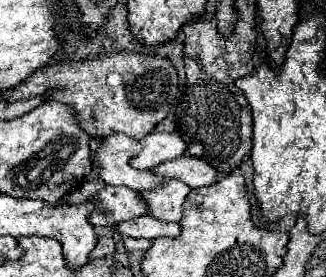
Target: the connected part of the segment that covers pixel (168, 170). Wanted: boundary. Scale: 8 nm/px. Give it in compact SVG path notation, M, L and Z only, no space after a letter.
M179 156L175 160L163 162L155 166L151 172L161 178L183 180L189 188L209 186L219 178L219 174L215 174L215 170L207 166L207 162L201 162L201 158L187 158L187 156Z

